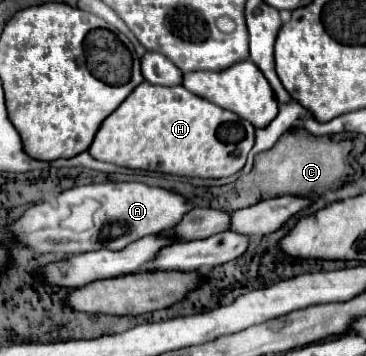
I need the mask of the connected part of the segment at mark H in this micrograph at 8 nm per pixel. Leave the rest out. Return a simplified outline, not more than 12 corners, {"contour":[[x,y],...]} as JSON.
{"contour":[[143,81],[89,155],[219,179],[255,127],[183,85]]}

